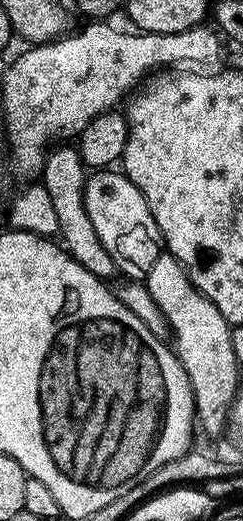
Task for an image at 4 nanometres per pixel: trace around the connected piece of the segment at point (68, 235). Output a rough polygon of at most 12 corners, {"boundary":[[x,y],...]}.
{"boundary":[[55,146],[41,183],[53,200],[62,248],[104,282],[117,276],[83,187],[78,147]]}

